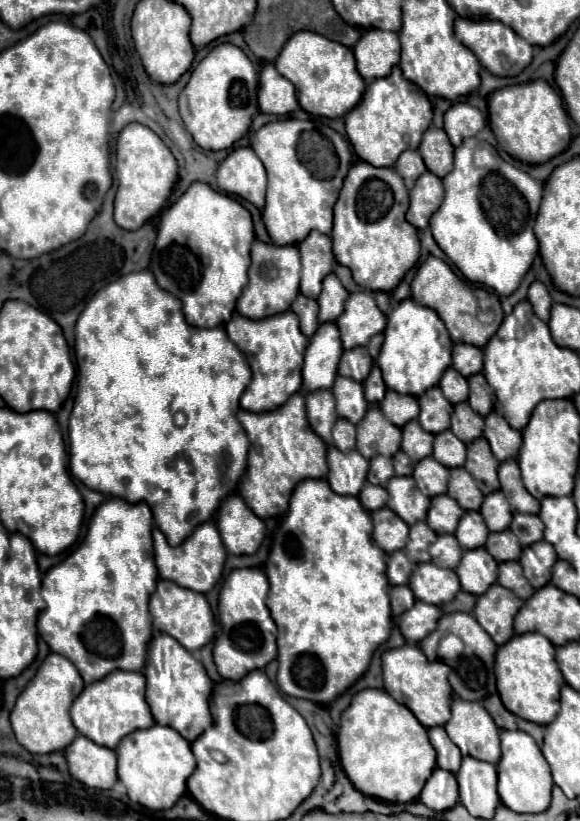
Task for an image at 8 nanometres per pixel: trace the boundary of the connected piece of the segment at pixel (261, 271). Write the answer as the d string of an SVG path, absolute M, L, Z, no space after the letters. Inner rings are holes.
M255 240L251 246L249 284L245 286L241 298L237 300L239 314L245 314L247 318L259 320L259 318L267 318L267 316L289 310L293 298L299 294L301 268L297 246L277 246L277 244L265 244L261 240Z

